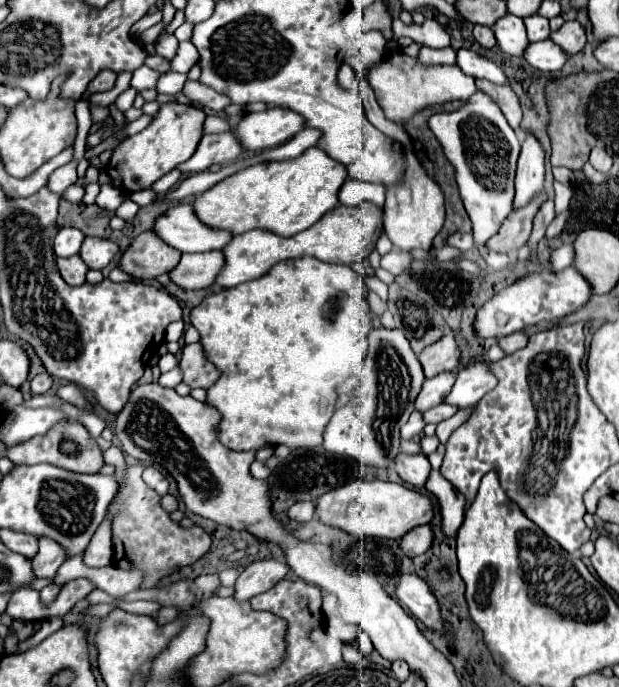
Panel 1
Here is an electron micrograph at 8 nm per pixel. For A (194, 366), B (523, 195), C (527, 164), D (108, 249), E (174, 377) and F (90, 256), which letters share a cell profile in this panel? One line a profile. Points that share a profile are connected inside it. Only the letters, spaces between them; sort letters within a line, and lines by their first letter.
A
B C
D F
E

